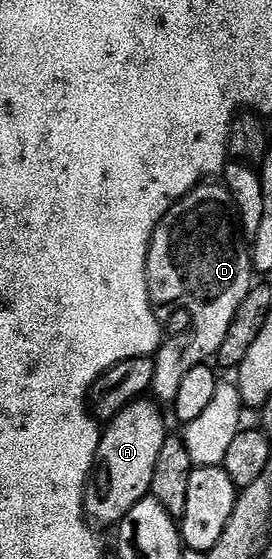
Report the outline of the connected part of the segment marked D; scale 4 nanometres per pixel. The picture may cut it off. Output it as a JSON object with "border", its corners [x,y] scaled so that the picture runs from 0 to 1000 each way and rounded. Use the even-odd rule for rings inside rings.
{"border":[[[757,324],[717,333],[673,356],[654,358],[625,377],[581,397],[581,408],[551,428],[551,451],[537,462],[537,508],[551,526],[555,549],[585,572],[614,574],[647,549],[684,549],[691,562],[713,569],[699,592],[654,599],[643,606],[614,605],[588,623],[588,639],[566,642],[566,680],[551,691],[563,712],[596,725],[636,725],[647,703],[676,673],[721,653],[783,644],[824,615],[842,585],[901,538],[926,512],[926,449],[890,429],[882,394],[860,369],[860,354],[827,333]]]}

